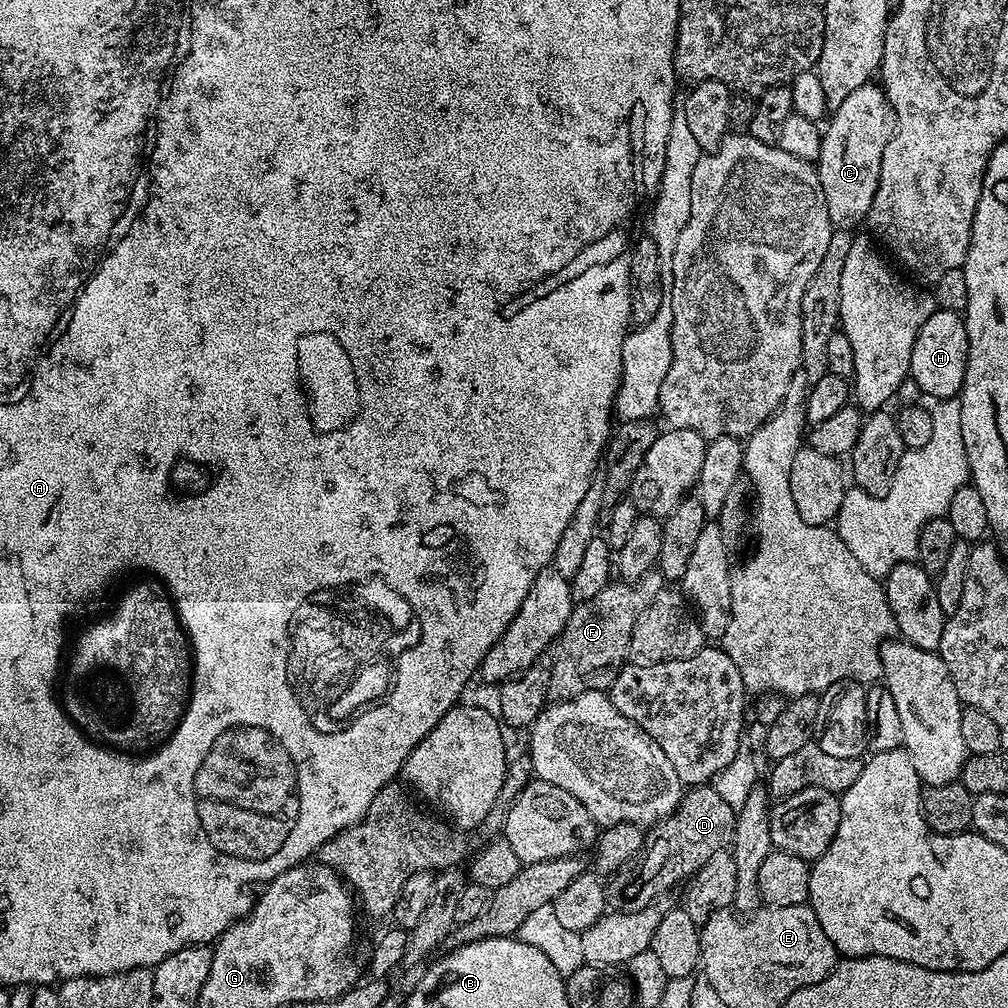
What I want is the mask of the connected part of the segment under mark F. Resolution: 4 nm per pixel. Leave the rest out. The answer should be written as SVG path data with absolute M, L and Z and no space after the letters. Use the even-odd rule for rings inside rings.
M653 570L635 582L610 582L594 598L579 601L550 656L549 701L578 698L578 694L587 692L607 693L628 659L630 638L638 618L665 588L664 577Z

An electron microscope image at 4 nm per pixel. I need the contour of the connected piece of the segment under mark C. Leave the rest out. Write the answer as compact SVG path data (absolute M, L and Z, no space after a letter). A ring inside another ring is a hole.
M879 83L858 86L842 106L831 109L822 132L822 150L815 170L822 182L826 210L837 229L851 229L855 220L863 221L867 217L878 190L878 174L882 174L882 154L895 132L896 115Z

